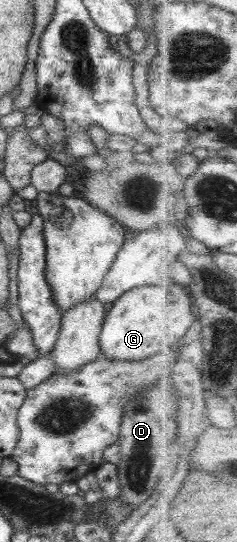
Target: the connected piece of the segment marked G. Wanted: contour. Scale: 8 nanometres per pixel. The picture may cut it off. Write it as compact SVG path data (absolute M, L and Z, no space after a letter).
M181 273L161 285L134 287L107 306L98 335L101 357L111 361L139 361L158 353L172 353L196 319L193 297Z

